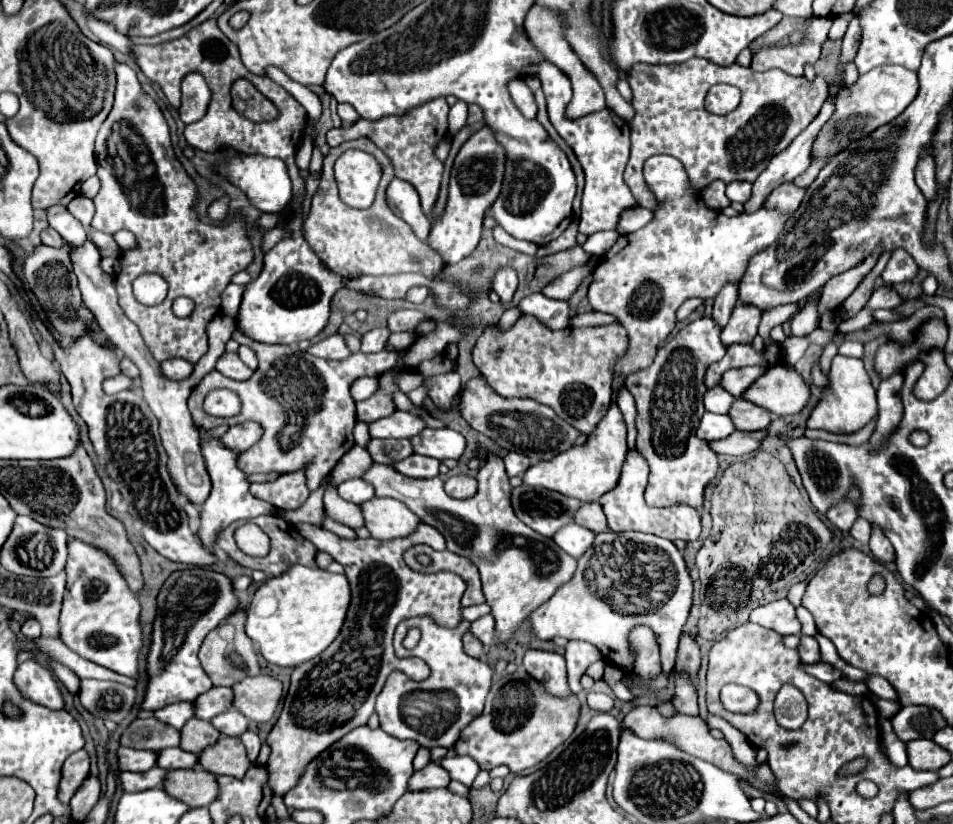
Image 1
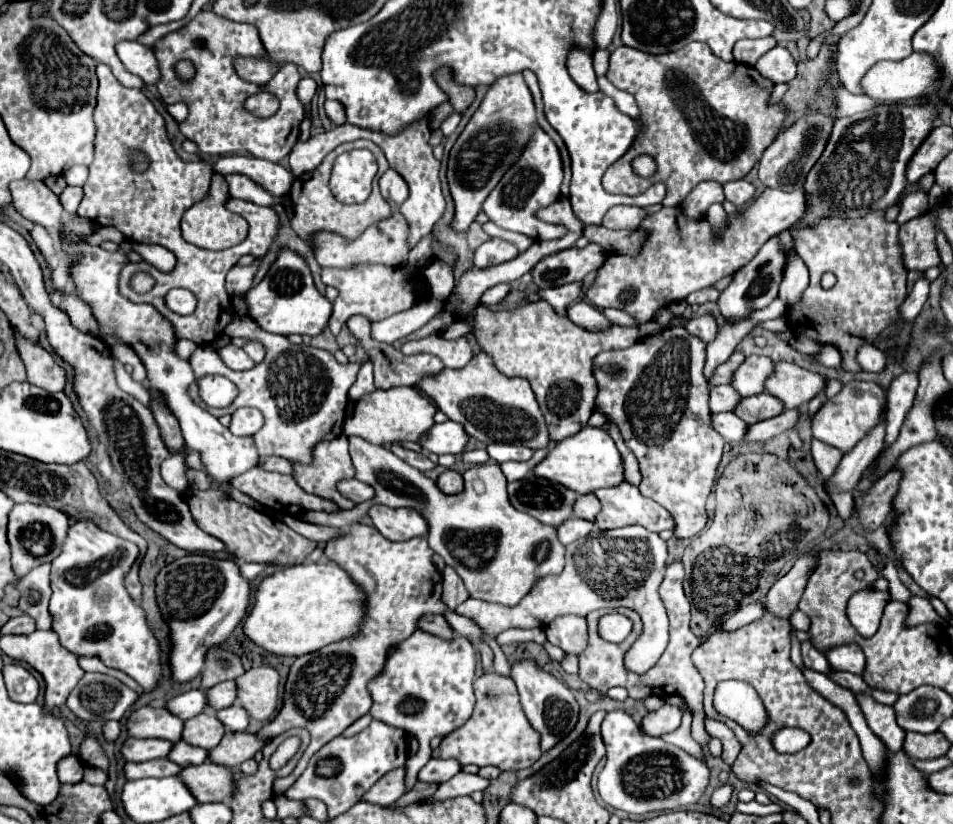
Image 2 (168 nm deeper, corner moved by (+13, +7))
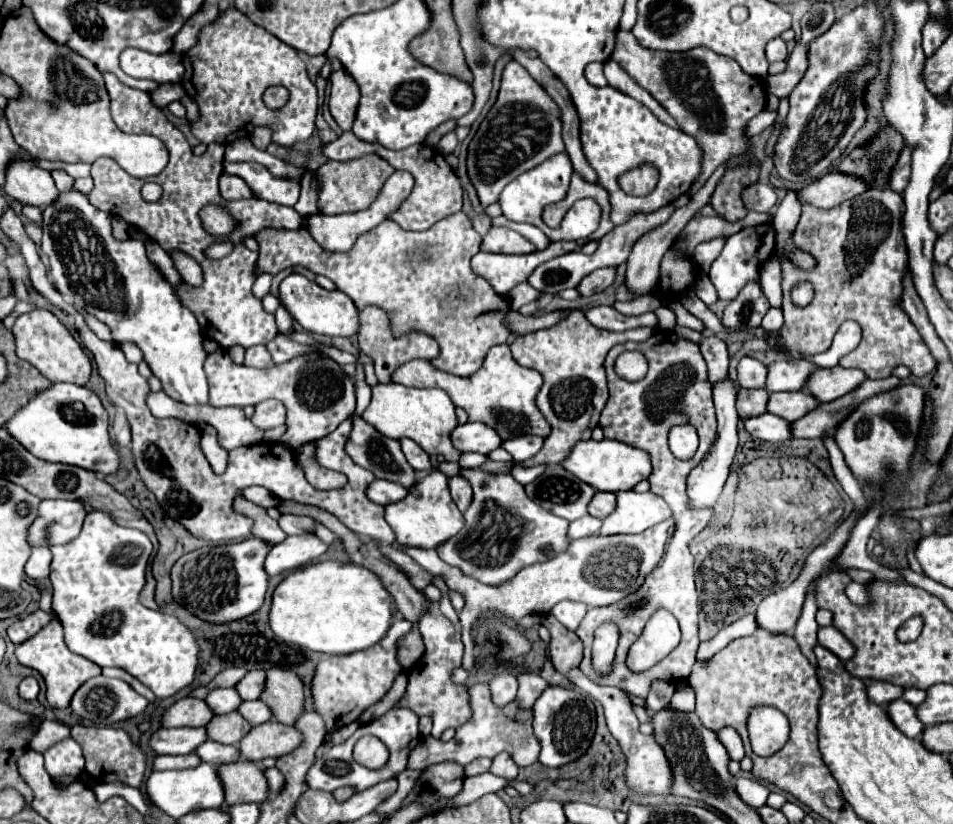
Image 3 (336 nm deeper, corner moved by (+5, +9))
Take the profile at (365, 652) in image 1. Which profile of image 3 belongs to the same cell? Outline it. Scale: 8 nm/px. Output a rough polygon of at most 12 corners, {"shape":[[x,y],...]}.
{"shape":[[393,621],[367,651],[327,655],[313,679],[315,709],[335,731],[359,719],[403,673]]}

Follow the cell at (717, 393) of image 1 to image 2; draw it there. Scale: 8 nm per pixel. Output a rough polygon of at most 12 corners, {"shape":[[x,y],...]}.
{"shape":[[729,385],[709,391],[713,413],[733,411],[741,395]]}

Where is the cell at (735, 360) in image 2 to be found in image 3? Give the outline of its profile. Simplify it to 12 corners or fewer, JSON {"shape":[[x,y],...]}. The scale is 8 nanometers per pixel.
{"shape":[[751,357],[737,367],[741,387],[765,389],[767,367]]}

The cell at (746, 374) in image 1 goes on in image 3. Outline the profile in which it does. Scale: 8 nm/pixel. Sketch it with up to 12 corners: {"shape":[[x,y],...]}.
{"shape":[[811,361],[769,365],[767,391],[799,391],[817,369]]}

